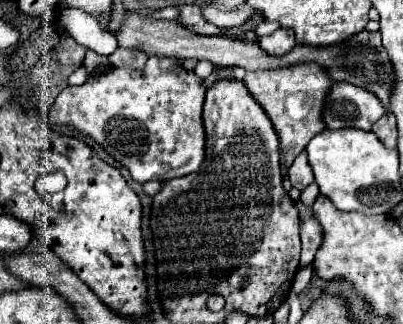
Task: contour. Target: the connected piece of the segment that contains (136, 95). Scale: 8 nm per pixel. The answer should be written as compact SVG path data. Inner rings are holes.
M149 57L141 71L133 67L111 69L103 75L89 77L79 87L65 87L59 93L53 109L49 111L49 117L55 123L73 125L81 133L99 141L103 149L113 155L121 165L125 165L131 177L143 185L147 181L183 177L201 167L205 159L205 129L201 123L203 99L205 87L193 71L177 67L177 63L169 57Z

